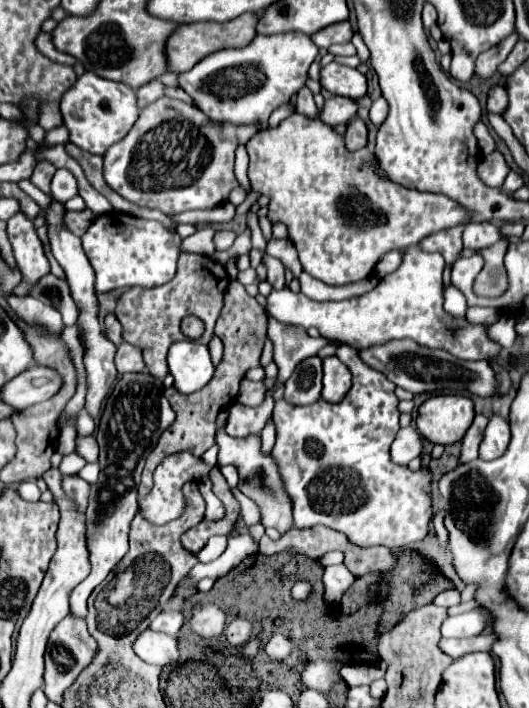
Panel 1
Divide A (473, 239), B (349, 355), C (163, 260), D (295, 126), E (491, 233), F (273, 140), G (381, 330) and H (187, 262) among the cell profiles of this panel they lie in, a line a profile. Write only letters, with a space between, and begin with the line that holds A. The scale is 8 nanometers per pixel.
A E
B
C
D F
G
H

